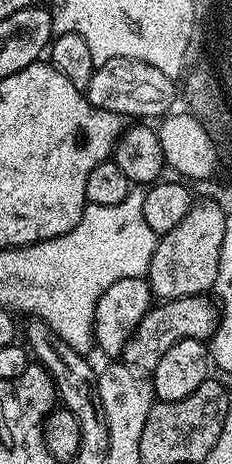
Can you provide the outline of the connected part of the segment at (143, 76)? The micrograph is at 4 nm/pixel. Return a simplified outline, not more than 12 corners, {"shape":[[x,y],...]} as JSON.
{"shape":[[134,56],[94,67],[87,95],[122,118],[161,118],[174,77]]}

